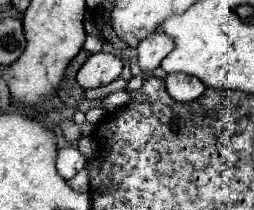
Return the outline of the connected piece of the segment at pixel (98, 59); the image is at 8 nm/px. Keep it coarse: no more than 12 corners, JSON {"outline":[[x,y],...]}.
{"outline":[[97,52],[77,72],[83,90],[117,80],[123,62]]}

